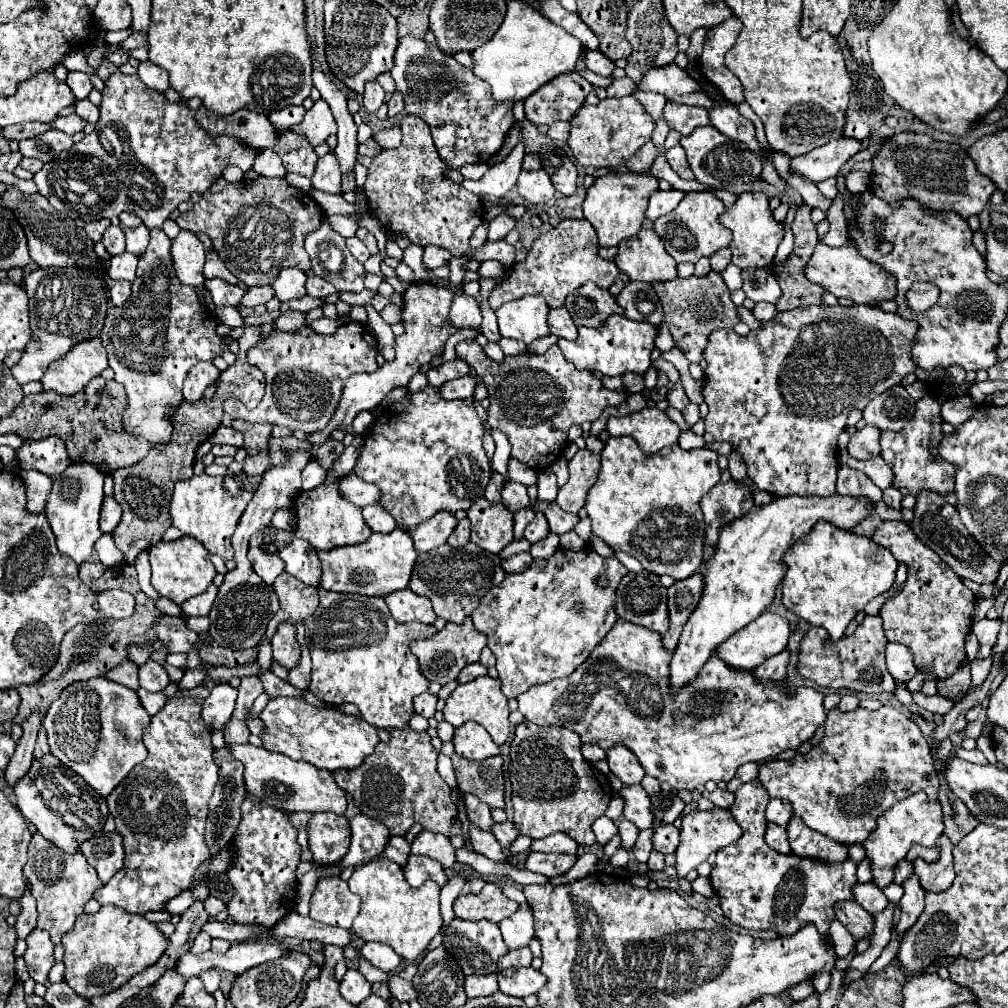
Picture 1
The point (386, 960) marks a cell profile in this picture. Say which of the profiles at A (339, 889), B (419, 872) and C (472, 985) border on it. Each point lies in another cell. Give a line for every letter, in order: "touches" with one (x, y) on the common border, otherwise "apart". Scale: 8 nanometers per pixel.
A: apart
B: apart
C: apart

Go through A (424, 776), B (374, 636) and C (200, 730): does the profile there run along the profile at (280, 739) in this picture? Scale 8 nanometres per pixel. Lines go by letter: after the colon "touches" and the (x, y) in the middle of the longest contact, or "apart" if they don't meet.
A: touches (360, 763)
B: touches (368, 723)
C: apart

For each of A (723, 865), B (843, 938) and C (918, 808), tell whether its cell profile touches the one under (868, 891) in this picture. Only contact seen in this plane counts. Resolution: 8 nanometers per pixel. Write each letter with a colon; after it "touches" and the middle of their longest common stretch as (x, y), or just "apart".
A: touches (853, 892)
B: apart
C: touches (876, 885)

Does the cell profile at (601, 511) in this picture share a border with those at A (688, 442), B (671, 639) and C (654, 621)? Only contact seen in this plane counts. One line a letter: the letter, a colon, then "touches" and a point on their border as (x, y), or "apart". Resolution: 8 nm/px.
A: touches (689, 449)
B: touches (689, 576)
C: touches (651, 571)

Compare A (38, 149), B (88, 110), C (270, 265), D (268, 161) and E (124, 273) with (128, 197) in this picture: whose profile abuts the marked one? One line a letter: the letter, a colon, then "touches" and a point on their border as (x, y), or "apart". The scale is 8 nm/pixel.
A: touches (59, 154)
B: touches (99, 115)
C: touches (211, 184)
D: touches (254, 159)
E: apart

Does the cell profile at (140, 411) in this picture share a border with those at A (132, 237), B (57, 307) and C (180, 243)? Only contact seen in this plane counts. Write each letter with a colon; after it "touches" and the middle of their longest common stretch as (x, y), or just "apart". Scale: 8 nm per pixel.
A: touches (147, 244)
B: touches (104, 321)
C: touches (174, 269)

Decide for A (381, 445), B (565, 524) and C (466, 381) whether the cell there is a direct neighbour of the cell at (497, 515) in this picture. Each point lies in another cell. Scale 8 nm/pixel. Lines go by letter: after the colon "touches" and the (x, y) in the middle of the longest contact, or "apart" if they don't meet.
A: touches (474, 501)
B: apart
C: apart

